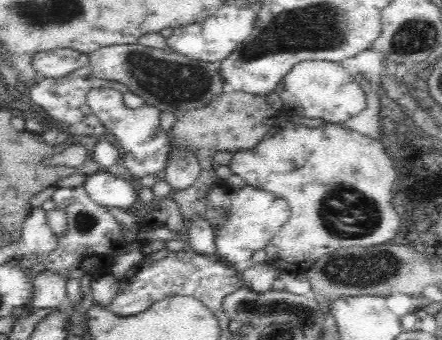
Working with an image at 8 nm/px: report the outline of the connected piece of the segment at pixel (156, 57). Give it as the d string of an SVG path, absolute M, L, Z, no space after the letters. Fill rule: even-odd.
M141 43L112 44L96 48L88 55L93 76L102 81L119 82L133 94L143 98L144 104L160 112L185 112L211 104L229 89L220 72L220 65L196 61L167 49L149 48Z

